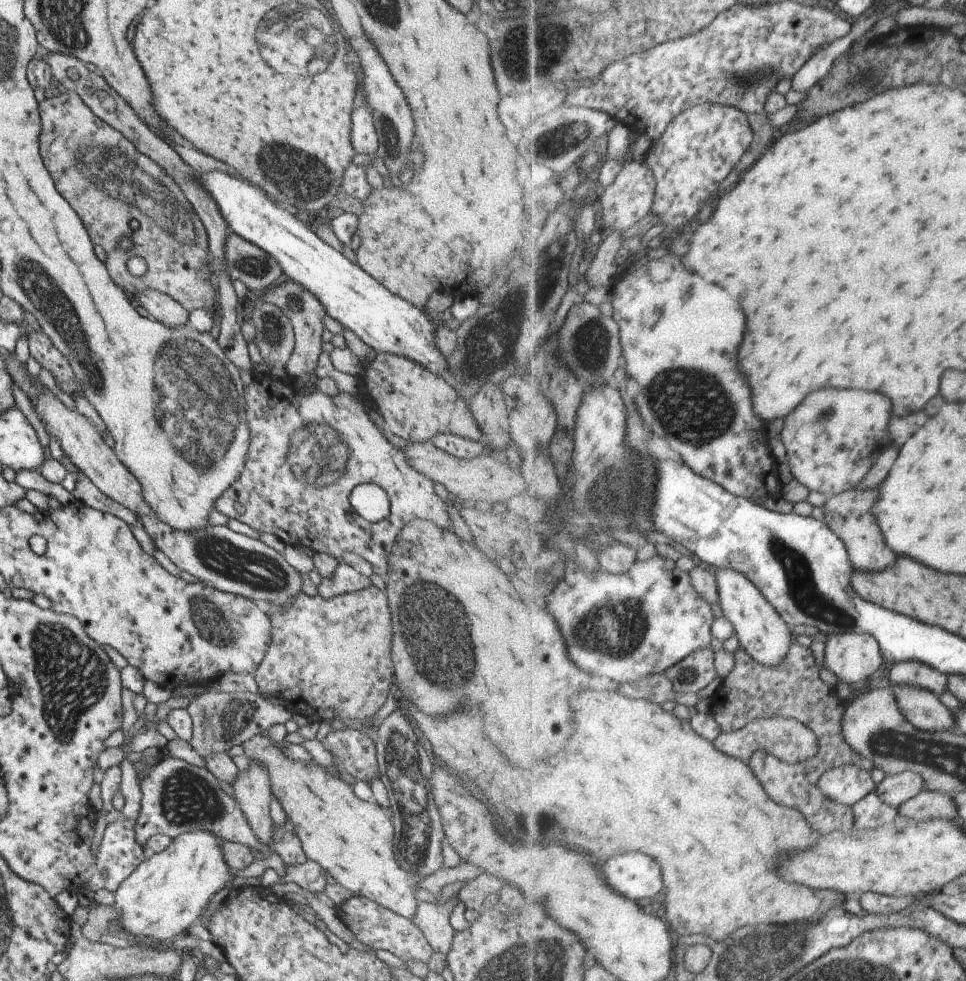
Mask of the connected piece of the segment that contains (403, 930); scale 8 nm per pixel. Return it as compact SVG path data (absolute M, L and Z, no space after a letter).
M351 896L347 901L341 902L336 910L341 922L352 932L355 939L365 943L369 948L387 950L408 963L414 960L426 963L429 960L433 950L408 918L359 896Z

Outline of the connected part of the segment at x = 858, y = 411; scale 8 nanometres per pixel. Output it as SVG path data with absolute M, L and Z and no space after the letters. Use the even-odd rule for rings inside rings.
M817 390L787 416L779 437L786 448L787 462L792 470L792 477L801 482L808 490L815 490L831 498L847 491L859 488L871 472L879 457L892 442L890 422L893 418L893 402L871 390Z

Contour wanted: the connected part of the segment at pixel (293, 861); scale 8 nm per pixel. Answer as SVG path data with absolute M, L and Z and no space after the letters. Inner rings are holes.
M286 820L282 828L272 828L272 852L276 852L287 867L294 867L306 861L293 825Z

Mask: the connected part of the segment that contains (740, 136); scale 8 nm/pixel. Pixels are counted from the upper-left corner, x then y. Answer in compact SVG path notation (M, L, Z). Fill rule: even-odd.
M719 103L691 107L670 122L662 138L655 140L643 156L654 170L657 182L652 212L659 217L665 231L677 230L691 218L704 214L704 205L739 164L751 142L753 128L747 113Z

